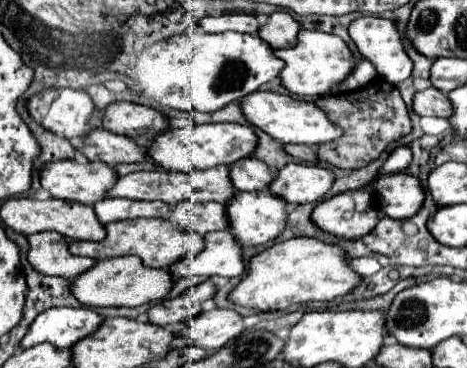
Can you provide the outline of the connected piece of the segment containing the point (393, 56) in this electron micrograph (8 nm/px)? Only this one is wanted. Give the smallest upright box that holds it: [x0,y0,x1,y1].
[350,17,412,85]

